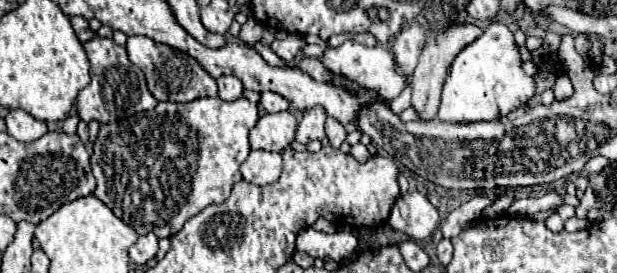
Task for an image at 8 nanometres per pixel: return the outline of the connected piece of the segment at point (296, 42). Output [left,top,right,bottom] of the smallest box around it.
[271,34,305,62]

